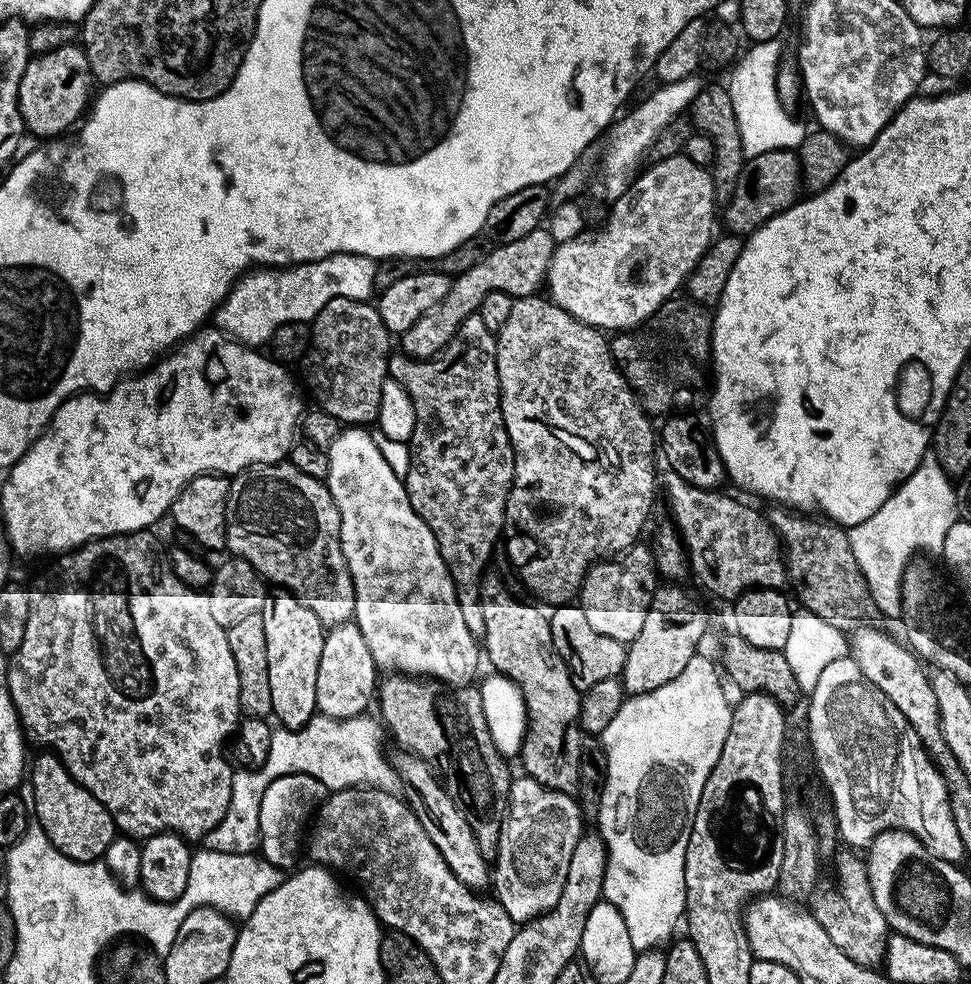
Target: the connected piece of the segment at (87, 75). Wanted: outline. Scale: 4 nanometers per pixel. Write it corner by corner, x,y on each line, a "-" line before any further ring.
79,43
58,46
58,50
50,50
50,54
32,56
18,86
18,106
25,129
36,136
44,136
40,138
63,137
67,133
64,131
89,111
94,96
92,84
90,62

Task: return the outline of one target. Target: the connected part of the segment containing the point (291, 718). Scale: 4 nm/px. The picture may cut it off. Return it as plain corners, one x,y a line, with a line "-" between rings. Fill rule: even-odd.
276,590
264,602
266,626
266,658
270,662
270,702
272,716
282,728
301,728
310,722
316,711
318,690
318,662
322,658
322,646
326,629
324,624
294,592

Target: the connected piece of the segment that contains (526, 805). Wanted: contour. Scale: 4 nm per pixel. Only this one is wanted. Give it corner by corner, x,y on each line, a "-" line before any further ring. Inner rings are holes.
523,774
513,779
490,884
493,889
496,887
496,903
504,907
514,922
538,918
558,902
562,886
566,886
566,870
574,846
578,846
582,834
576,798
566,792
550,790

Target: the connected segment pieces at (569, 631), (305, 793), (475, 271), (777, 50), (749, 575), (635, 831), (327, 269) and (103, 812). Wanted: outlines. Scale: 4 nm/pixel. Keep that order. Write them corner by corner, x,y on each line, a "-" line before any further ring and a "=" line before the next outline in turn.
569,602
553,607
548,621
554,638
554,646
566,662
576,688
583,690
595,686
605,678
617,678
623,672
628,653
625,644
608,638
605,634
598,634
589,625
589,620
583,614
583,610
575,603
=
286,774
270,782
262,796
261,813
258,816
260,826
259,855
281,870
297,867
296,855
302,852
310,821
315,817
321,803
330,795
329,785
323,784
310,774
=
541,226
534,229
530,234
526,234
526,238
518,238
509,244
500,244
493,247
492,252
486,254
486,258
482,258
482,262
478,262
478,266
466,270
466,274
452,280
446,298
442,298
442,302
438,302
438,306
434,306
434,310
422,314
422,318
418,318
418,322
414,322
414,326
410,326
410,330
399,333
399,351
405,352
408,356
413,356
416,360
432,359
456,337
458,326
462,326
462,322
466,322
466,318
479,313
483,299
490,291
504,291
513,298
537,295
545,287
548,279
548,267
552,261
552,252
555,251
556,245
557,243
552,239
547,227
=
781,39
752,44
750,50
747,49
733,65
733,72
726,81
747,159
769,153
770,150
797,149
808,133
807,127
804,128
800,121
792,117
791,111
778,98
776,84
777,74
783,63
782,45
=
665,471
665,476
662,476
662,496
668,499
668,508
672,511
671,523
674,525
677,532
680,533
680,538
684,542
684,547
688,554
688,562
690,565
691,575
697,576
710,591
716,596
721,596
722,599
728,600
727,602
735,601
736,597
741,596
743,592
748,591
749,588
778,588
785,587
788,578
788,567
784,565
784,550
780,542
779,536
776,535
776,529
768,522
767,515
762,511
759,512
756,508
747,508
740,500
735,500
732,496
723,496
723,491
713,490
711,488
699,488
690,482
686,482
686,478
678,478
678,474
672,471
=
699,652
694,658
690,658
689,665
681,674
665,686
652,690
650,694
628,696
600,737
600,743
604,746
604,754
608,760
608,777
604,780
604,793
600,796
600,825
598,825
600,837
606,842
608,851
603,899
610,901
618,910
618,914
622,914
623,920
626,921
626,931
630,933
630,942
637,954
647,954
667,945
673,939
672,931
675,930
676,923
681,923
686,902
686,842
690,842
692,819
698,810
702,789
710,776
710,771
721,757
723,743
726,742
730,732
733,705
730,700
728,702
724,694
723,679
717,665
715,668
713,662
704,655
=
339,252
337,256
328,256
314,264
294,264
282,268
264,266
259,270
249,270
237,280
228,297
215,309
215,327
242,344
267,345
278,326
299,320
311,322
322,306
334,298
371,301
377,291
376,265
377,261
371,256
=
51,750
41,752
44,753
30,764
30,808
35,823
46,833
48,841
71,860
99,861
118,835
112,815
98,798
94,798
94,794
90,794
90,790
73,778
61,757

